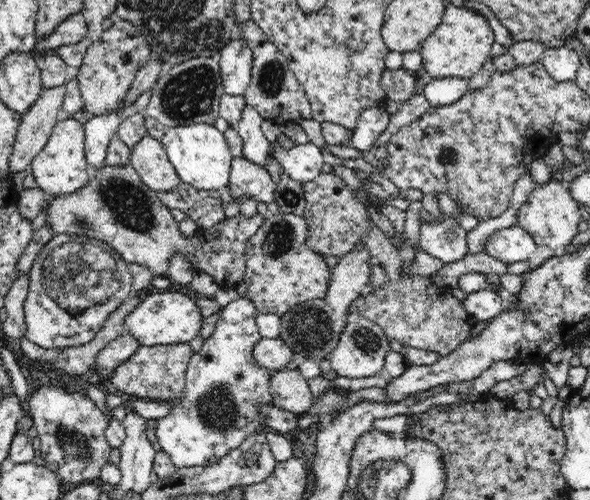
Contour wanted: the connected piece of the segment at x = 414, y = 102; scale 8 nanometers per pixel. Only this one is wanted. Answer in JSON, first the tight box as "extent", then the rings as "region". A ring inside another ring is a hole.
{"extent":[374,94,430,147],"region":[[[415,94],[409,100],[399,103],[399,110],[396,114],[390,116],[387,128],[377,138],[374,147],[378,145],[385,146],[399,130],[418,120],[425,112],[429,111],[429,108],[430,104],[425,96],[419,94]]]}

